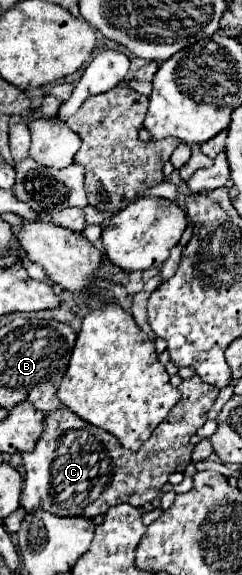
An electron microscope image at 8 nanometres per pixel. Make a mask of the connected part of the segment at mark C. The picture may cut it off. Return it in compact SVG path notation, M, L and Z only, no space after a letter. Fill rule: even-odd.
M198 376L182 380L178 390L182 400L170 410L168 418L156 426L150 440L142 444L138 452L122 448L112 434L80 420L68 408L50 412L44 420L46 430L36 448L22 454L26 474L20 506L26 512L42 508L56 516L94 518L116 504L126 502L140 508L146 502L152 502L160 494L168 476L184 472L192 462L194 446L190 444L190 438L208 420L206 414L220 392L214 384L208 384Z

